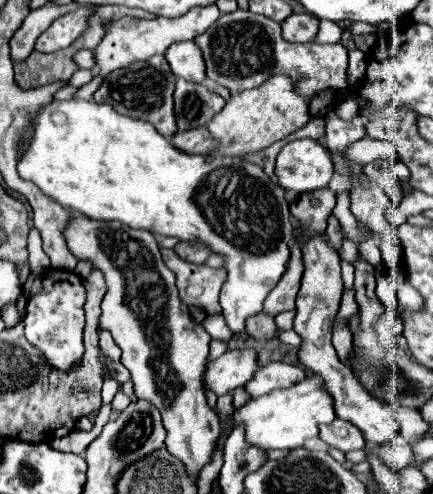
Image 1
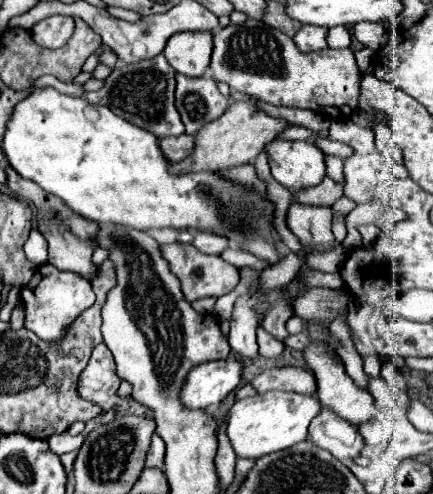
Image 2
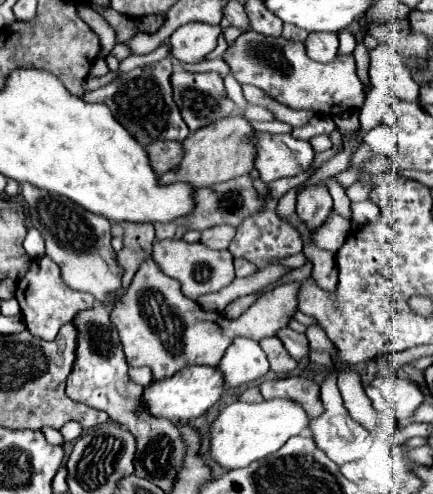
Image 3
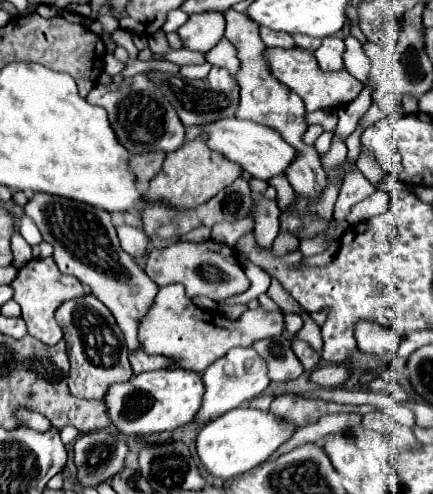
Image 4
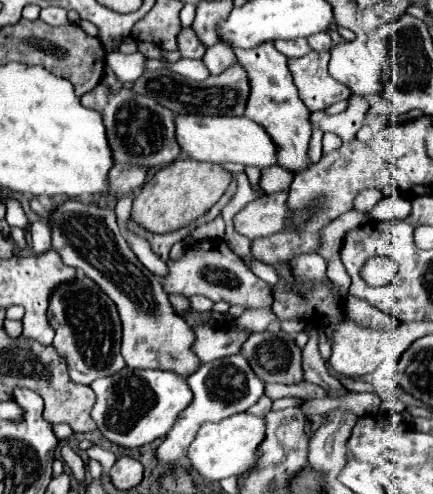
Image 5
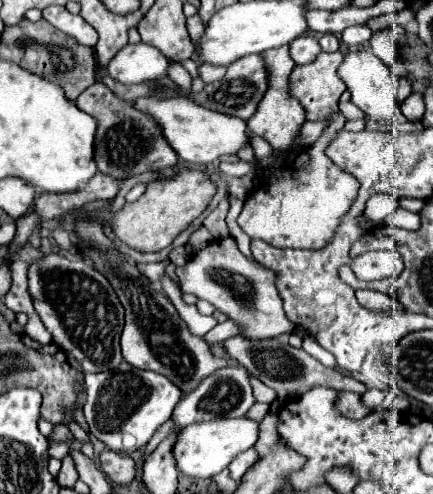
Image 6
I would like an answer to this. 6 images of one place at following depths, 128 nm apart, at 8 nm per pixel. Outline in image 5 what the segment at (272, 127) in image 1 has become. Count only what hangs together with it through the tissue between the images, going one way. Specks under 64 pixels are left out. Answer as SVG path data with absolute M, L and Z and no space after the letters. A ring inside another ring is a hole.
M178 158L172 164L162 166L154 176L144 184L140 194L134 198L132 220L150 232L172 232L182 226L192 224L204 212L208 212L218 198L226 192L232 182L232 172L218 164L196 162L190 158Z

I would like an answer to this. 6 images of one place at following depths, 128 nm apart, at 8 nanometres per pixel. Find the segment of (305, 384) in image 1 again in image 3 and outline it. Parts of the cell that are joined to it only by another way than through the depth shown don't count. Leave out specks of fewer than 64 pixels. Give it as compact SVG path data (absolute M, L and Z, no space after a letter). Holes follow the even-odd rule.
M264 400L260 404L246 404L246 402L234 402L226 406L220 416L212 422L212 458L224 466L226 470L244 468L254 460L266 458L268 454L280 450L288 438L298 436L308 426L308 414L300 404L294 400Z

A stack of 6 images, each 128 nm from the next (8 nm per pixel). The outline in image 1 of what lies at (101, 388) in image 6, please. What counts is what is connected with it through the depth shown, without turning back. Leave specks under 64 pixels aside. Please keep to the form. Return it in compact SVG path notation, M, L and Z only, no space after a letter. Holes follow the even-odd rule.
M254 348L226 350L220 358L208 364L204 384L214 390L216 396L228 394L238 386L244 386L258 368L258 354Z

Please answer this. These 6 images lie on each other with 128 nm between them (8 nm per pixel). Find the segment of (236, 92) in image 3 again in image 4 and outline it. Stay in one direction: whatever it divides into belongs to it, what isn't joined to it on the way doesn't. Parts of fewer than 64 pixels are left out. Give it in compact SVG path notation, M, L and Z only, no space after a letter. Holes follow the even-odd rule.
M208 62L199 65L184 65L181 66L180 73L182 76L186 76L186 78L203 80L206 78L211 68L212 65Z

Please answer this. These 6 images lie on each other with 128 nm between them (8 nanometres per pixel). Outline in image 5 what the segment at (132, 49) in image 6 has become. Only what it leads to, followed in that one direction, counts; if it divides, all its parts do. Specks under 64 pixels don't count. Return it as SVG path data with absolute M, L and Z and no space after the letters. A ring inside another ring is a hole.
M116 50L116 52L110 52L106 56L106 66L112 68L112 72L118 76L118 80L122 84L130 84L144 72L144 58L146 56L140 52L126 56L126 54L120 54Z

